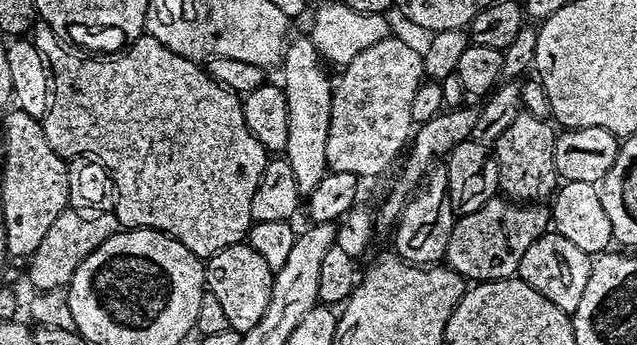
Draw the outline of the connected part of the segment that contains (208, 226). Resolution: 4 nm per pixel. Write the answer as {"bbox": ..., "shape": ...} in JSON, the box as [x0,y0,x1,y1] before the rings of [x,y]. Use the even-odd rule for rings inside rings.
{"bbox":[33,19,269,258],"shape":[[[36,19],[33,25],[33,39],[37,50],[41,50],[41,54],[47,60],[48,68],[53,70],[51,105],[47,115],[41,121],[45,138],[49,146],[53,146],[55,153],[61,157],[72,158],[90,154],[107,168],[115,180],[118,192],[114,213],[118,217],[118,223],[124,229],[154,228],[157,232],[166,232],[174,240],[182,242],[194,256],[200,258],[210,258],[229,246],[246,241],[247,231],[253,223],[251,218],[253,190],[257,190],[261,182],[261,174],[267,165],[269,153],[261,146],[261,142],[252,134],[247,125],[243,113],[243,101],[236,93],[229,91],[224,84],[219,84],[202,63],[196,62],[192,57],[182,56],[169,50],[150,34],[138,36],[118,54],[84,54],[69,46],[68,41],[60,38],[44,20]]]}

